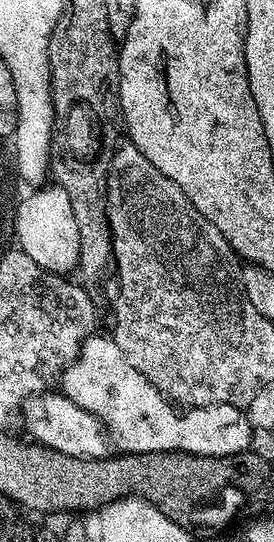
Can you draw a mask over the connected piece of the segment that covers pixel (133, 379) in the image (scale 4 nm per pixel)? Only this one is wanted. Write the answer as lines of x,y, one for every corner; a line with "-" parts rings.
94,334
85,339
85,343
81,346
81,353
77,359
62,371
59,377
60,391
67,397
71,398
71,402
75,402
79,406
83,406
83,410
87,410
91,414
95,414
101,419
101,423
105,425
112,443
118,444
121,452
190,452
191,454
199,454
200,456
230,456
236,452
246,451
250,447
249,444
255,437
255,429
249,425
249,417
238,405
235,404
212,404
206,408
185,408
178,410
173,401
168,396
164,396
151,382
147,382
147,378
143,378
143,374
139,374
139,370
135,370
135,366
131,366
131,362
127,362
127,354
123,354
123,350
119,350
119,346
108,335

